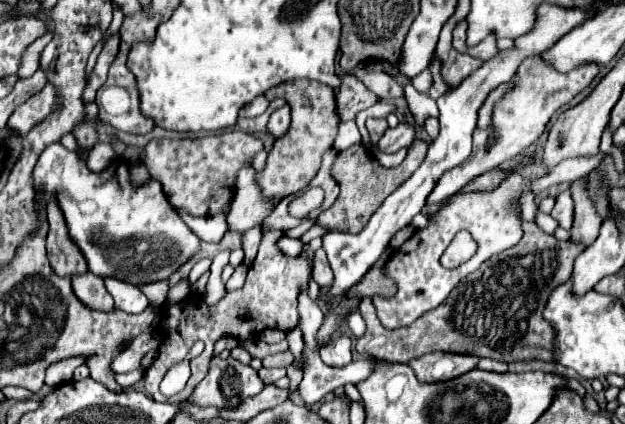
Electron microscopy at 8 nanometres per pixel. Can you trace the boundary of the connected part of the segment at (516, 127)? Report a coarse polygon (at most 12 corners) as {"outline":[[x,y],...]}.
{"outline":[[528,57],[514,87],[476,129],[472,155],[448,169],[428,203],[532,145],[600,65],[568,73]]}

